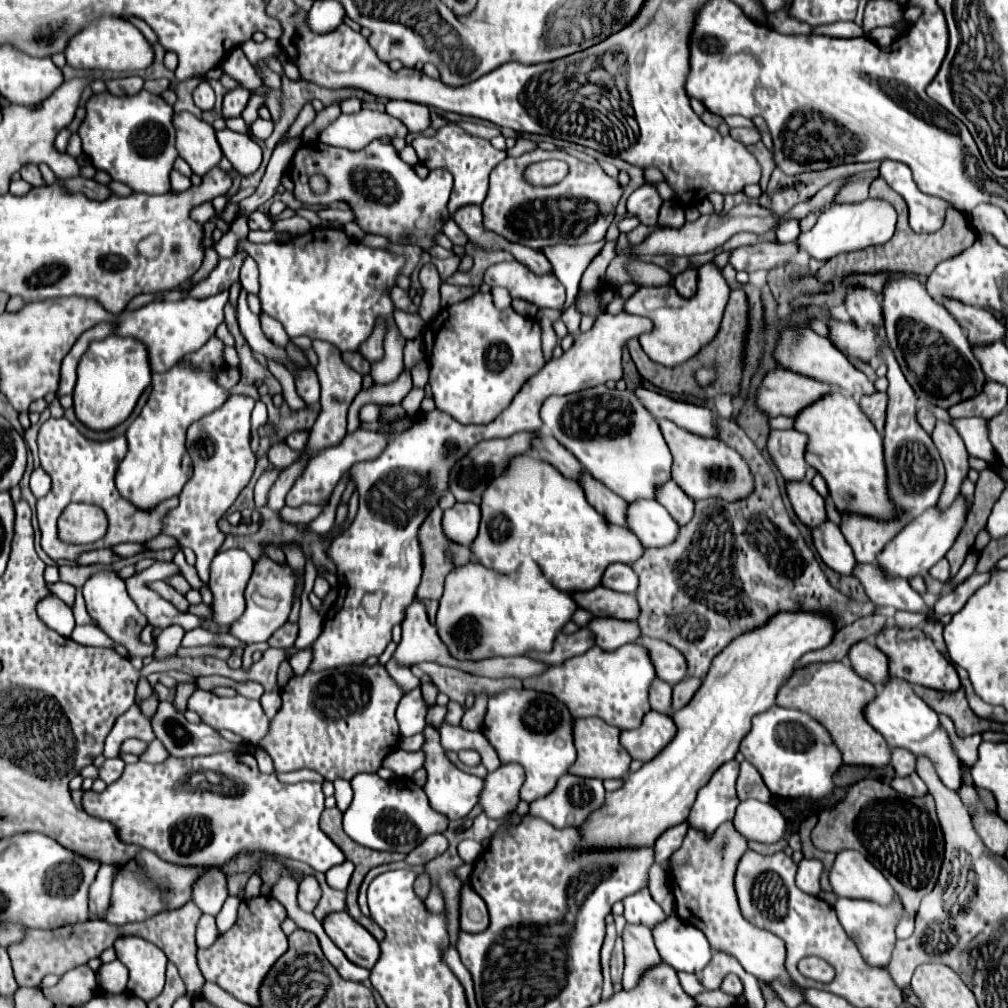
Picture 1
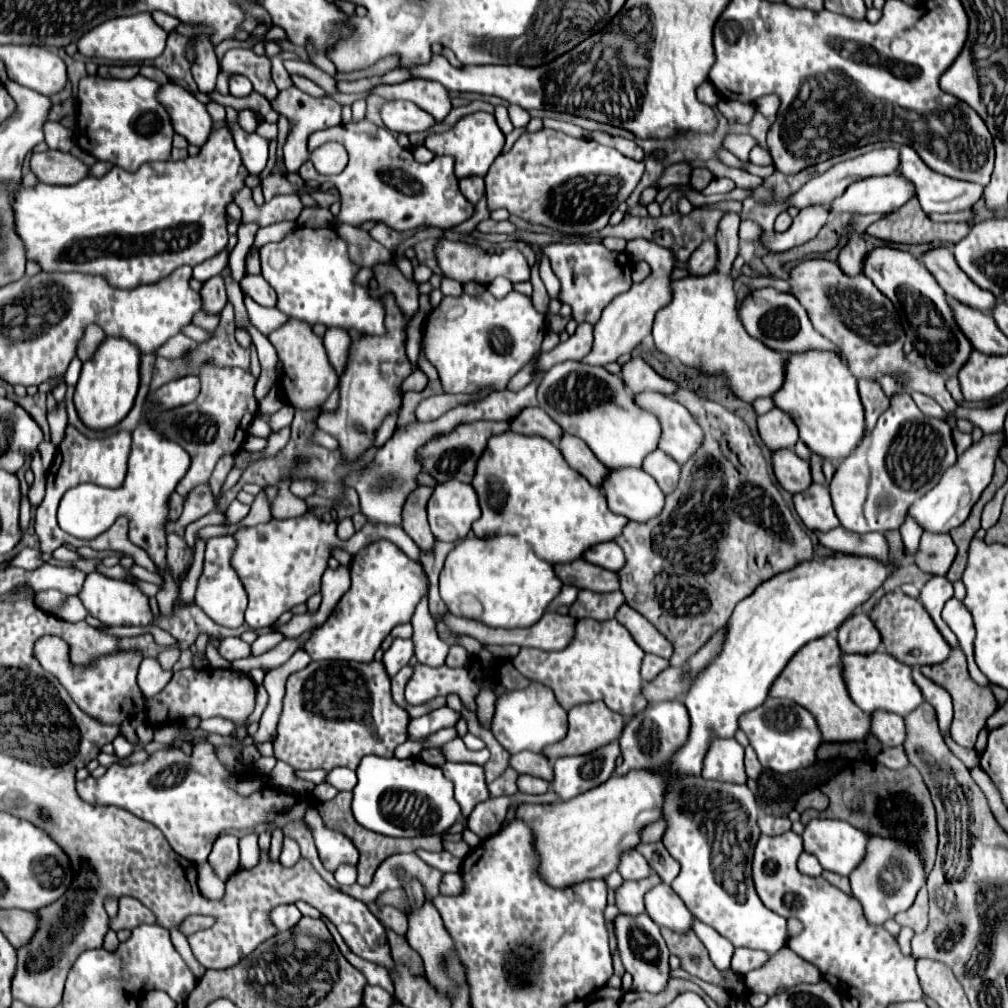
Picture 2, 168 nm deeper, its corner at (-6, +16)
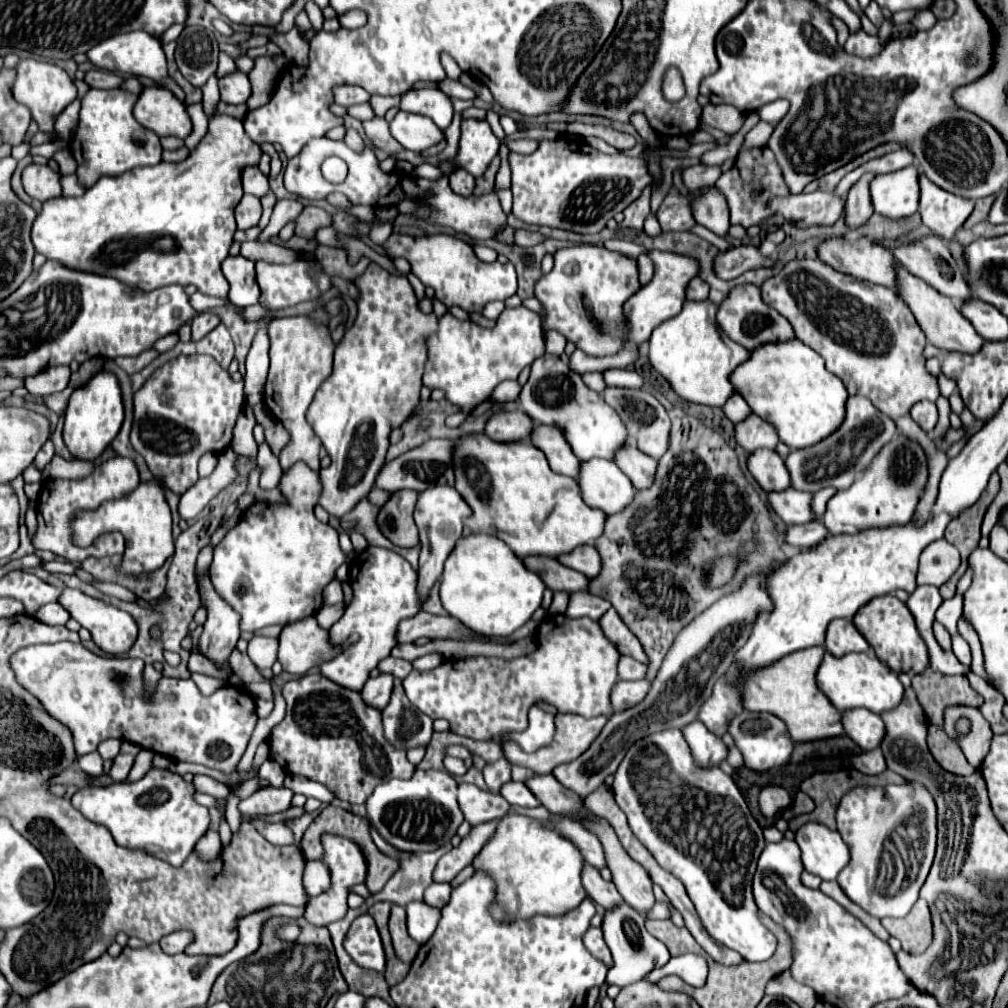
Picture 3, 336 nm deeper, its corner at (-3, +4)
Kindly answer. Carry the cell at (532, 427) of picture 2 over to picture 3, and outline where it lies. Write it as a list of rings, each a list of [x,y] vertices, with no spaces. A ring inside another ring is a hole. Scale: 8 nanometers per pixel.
[[[516,410],[514,412],[498,412],[498,414],[492,414],[486,420],[484,434],[492,440],[498,440],[498,442],[528,440],[532,426],[534,426],[534,422],[522,410],[518,410],[518,412]]]

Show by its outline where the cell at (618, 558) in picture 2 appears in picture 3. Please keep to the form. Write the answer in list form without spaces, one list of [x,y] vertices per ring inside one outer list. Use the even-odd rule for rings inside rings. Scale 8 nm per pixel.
[[[590,544],[574,548],[574,552],[566,552],[566,556],[558,556],[558,562],[576,572],[582,572],[586,578],[594,578],[600,572],[600,556]]]

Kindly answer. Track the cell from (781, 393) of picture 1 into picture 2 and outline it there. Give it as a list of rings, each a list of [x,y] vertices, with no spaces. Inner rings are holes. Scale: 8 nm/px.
[[[725,214],[717,230],[717,266],[711,274],[695,278],[687,276],[671,282],[671,302],[657,312],[657,326],[653,326],[653,340],[659,352],[685,366],[697,366],[707,374],[725,374],[729,388],[743,400],[771,398],[785,384],[787,356],[769,350],[763,342],[751,338],[735,312],[733,292],[733,260],[737,258],[737,230],[739,214]],[[721,338],[721,340],[719,340]]]

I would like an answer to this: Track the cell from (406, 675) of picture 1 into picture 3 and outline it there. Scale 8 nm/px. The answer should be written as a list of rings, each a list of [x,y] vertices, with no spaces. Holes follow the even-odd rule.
[[[400,680],[392,690],[390,704],[382,710],[382,726],[384,736],[394,744],[394,748],[410,750],[418,746],[426,746],[432,736],[432,718],[418,712],[404,694]]]

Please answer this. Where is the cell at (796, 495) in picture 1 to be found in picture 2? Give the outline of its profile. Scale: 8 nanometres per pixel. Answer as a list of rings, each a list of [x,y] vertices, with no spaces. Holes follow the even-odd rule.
[[[793,450],[773,452],[773,470],[779,484],[791,494],[805,492],[813,484],[811,464],[799,458]]]

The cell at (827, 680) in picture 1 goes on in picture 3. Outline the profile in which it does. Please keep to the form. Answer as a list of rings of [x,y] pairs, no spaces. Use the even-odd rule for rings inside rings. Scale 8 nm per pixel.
[[[812,646],[800,652],[792,652],[782,660],[770,664],[770,668],[762,668],[746,680],[746,692],[742,694],[742,704],[754,712],[770,712],[778,716],[794,742],[810,742],[818,738],[830,738],[844,734],[840,712],[832,706],[832,702],[818,690],[816,686],[816,670],[822,662],[824,648]]]

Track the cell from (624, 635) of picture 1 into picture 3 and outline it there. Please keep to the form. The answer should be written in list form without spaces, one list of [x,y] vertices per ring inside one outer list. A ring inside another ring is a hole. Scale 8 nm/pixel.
[[[574,592],[570,594],[570,604],[566,608],[566,616],[570,618],[582,618],[588,616],[592,620],[600,620],[600,616],[610,608],[610,602],[594,596],[590,592]]]

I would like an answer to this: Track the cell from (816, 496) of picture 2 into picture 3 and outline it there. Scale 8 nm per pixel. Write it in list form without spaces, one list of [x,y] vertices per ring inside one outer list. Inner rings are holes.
[[[786,488],[782,492],[768,492],[768,504],[788,526],[808,524],[814,520],[810,500],[812,500],[810,492],[798,492],[792,488]]]

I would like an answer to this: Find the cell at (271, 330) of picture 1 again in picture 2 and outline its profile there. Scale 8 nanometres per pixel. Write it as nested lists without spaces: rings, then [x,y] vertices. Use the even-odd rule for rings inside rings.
[[[245,274],[245,278],[241,280],[241,288],[245,294],[249,294],[261,306],[265,306],[265,308],[277,306],[277,296],[275,296],[273,288],[269,288],[269,284],[263,280],[263,276]]]

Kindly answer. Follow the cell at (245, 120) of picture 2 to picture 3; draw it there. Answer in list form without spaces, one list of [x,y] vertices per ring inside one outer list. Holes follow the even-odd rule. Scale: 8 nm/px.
[[[214,114],[208,120],[206,136],[190,150],[186,160],[178,164],[160,162],[112,178],[104,176],[82,198],[52,198],[44,202],[32,226],[34,248],[72,270],[112,276],[134,288],[154,290],[168,284],[194,284],[206,296],[226,298],[228,282],[220,264],[228,256],[236,232],[234,208],[242,198],[240,174],[246,166],[258,166],[260,156],[260,146],[246,136],[238,118]]]

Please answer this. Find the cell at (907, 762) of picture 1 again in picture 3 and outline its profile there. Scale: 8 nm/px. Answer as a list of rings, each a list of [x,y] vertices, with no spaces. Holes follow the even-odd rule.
[[[854,708],[850,712],[842,712],[842,726],[846,728],[846,734],[862,750],[878,748],[884,738],[882,718],[874,712],[866,712],[864,708]]]

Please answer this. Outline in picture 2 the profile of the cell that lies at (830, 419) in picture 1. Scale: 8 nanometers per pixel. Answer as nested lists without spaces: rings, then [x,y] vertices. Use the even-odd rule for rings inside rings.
[[[803,352],[787,356],[785,386],[773,396],[777,408],[787,412],[797,428],[799,438],[813,454],[825,460],[843,460],[855,450],[865,436],[865,410],[857,392],[857,378],[833,352]]]

